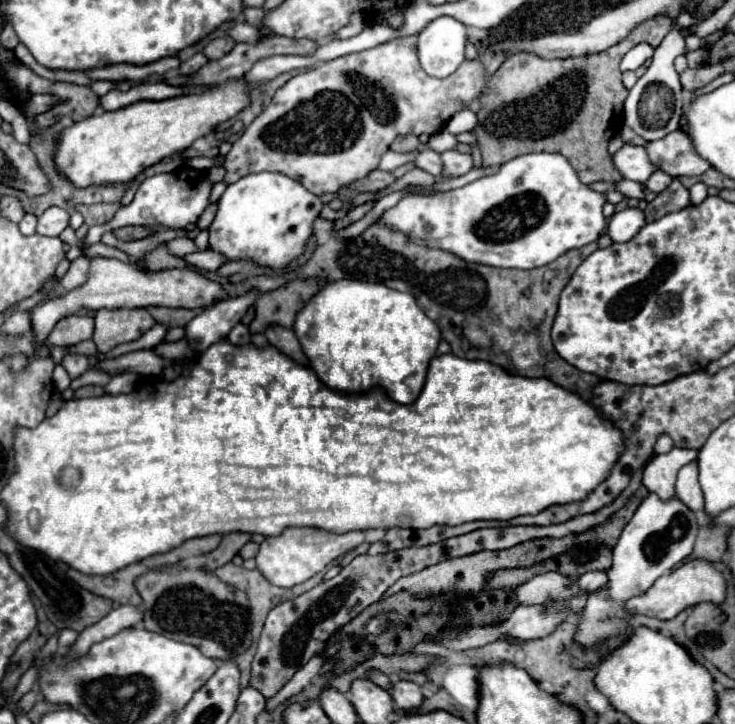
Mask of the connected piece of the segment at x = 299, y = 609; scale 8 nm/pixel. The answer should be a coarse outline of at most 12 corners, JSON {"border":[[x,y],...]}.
{"border":[[638,491],[548,527],[478,529],[354,557],[268,613],[250,687],[274,697],[396,579],[476,551],[578,535]]}

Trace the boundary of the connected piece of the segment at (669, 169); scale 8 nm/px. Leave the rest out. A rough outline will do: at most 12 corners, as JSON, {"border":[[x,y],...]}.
{"border":[[680,129],[646,143],[650,161],[672,177],[710,169]]}

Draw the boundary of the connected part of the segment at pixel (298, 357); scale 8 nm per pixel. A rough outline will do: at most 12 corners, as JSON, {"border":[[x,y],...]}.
{"border":[[272,325],[270,345],[304,367],[308,359],[292,329]]}

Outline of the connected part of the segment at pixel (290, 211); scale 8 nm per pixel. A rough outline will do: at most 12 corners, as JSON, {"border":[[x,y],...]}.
{"border":[[276,171],[228,185],[208,227],[228,261],[284,269],[318,195]]}

